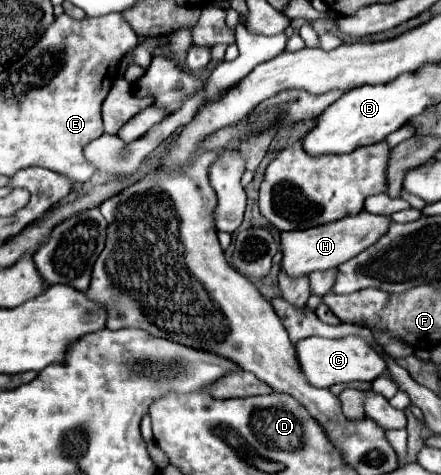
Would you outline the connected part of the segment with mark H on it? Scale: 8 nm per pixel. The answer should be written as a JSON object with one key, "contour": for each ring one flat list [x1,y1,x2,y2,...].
{"contour":[[365,208,355,216,345,216,341,220,313,226,307,230,293,230,293,232,281,232,281,244,283,244,283,270,289,276,307,276,315,270,329,270,337,268,339,264,355,258,359,252,375,244,393,224,391,216,383,214,371,214]]}

